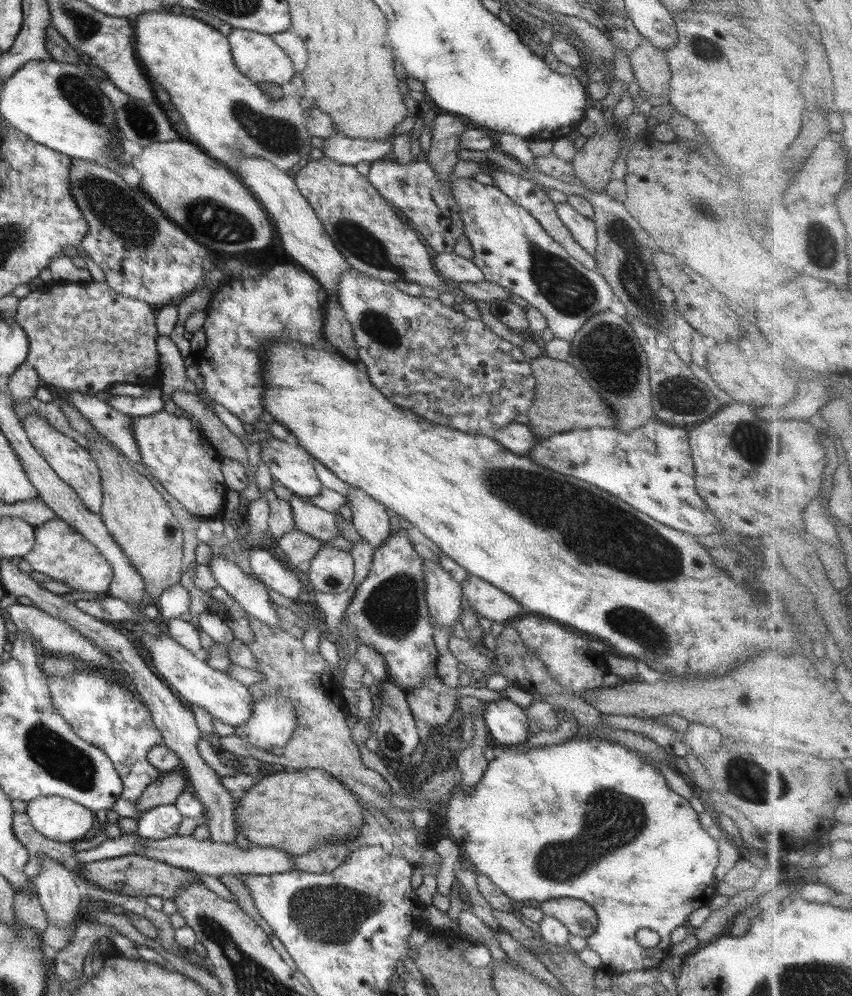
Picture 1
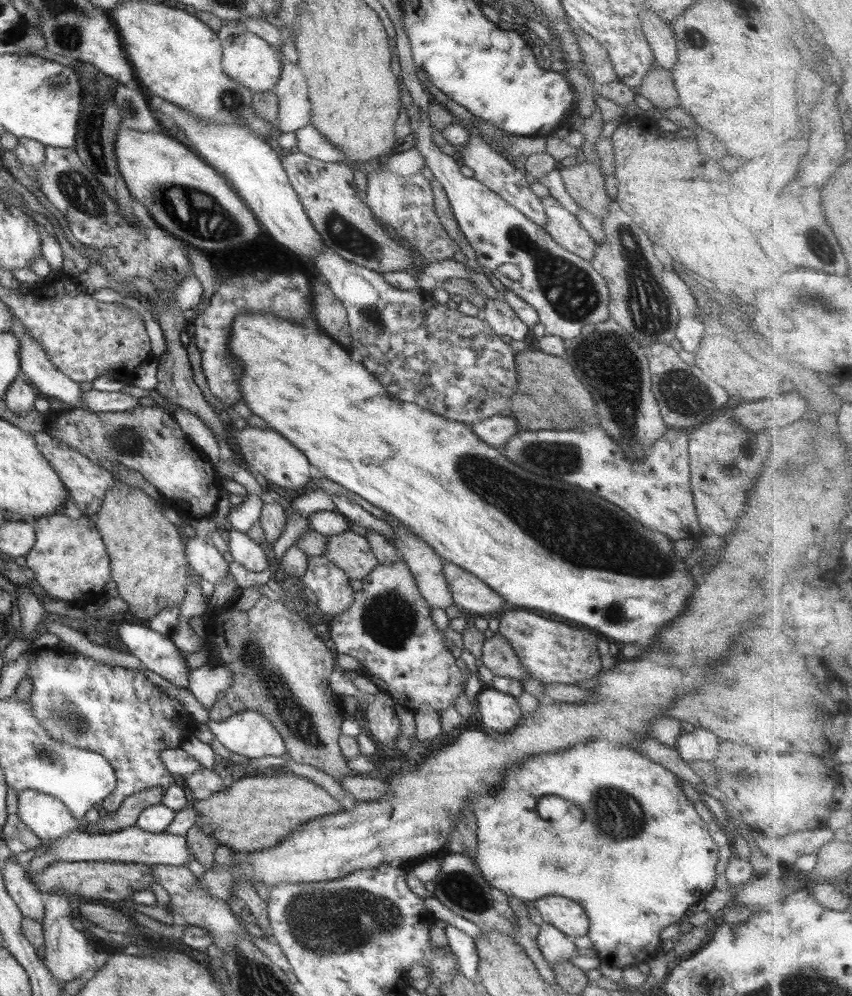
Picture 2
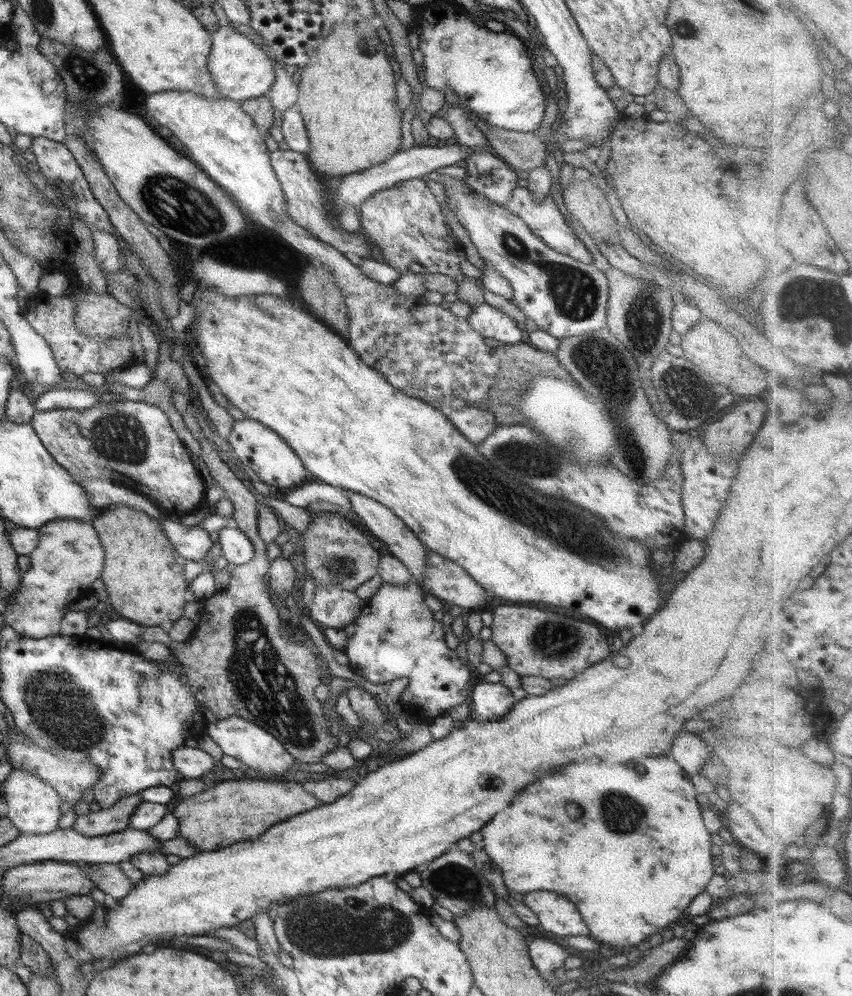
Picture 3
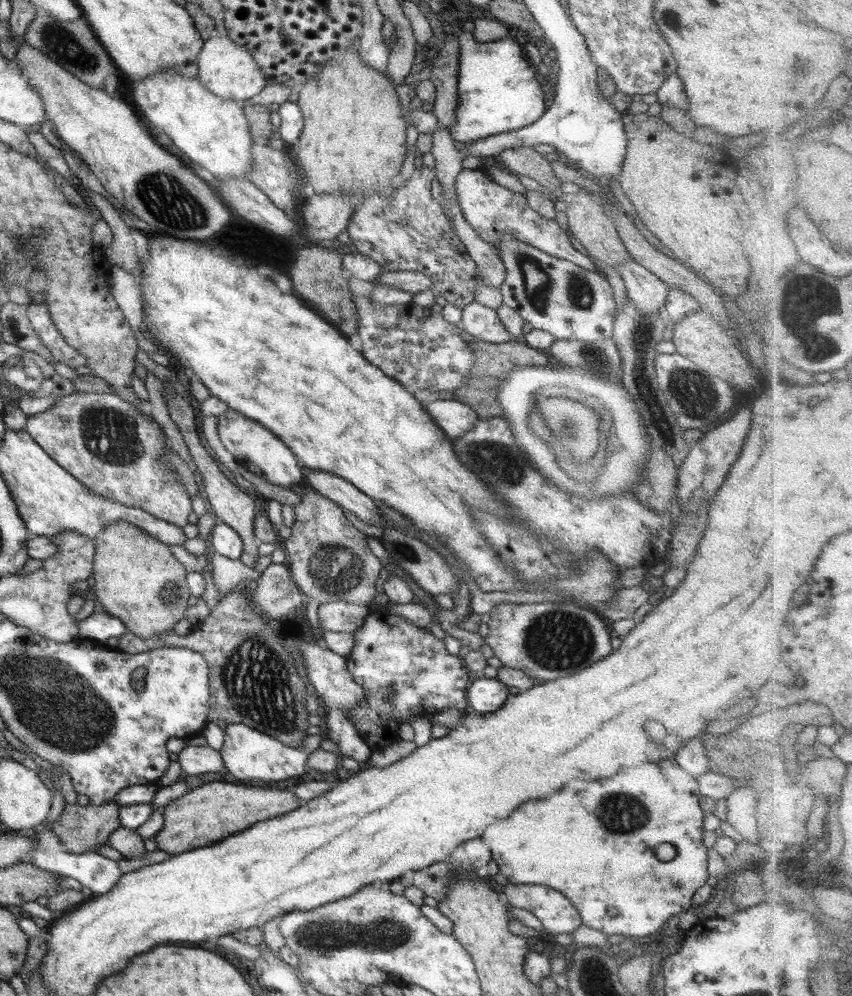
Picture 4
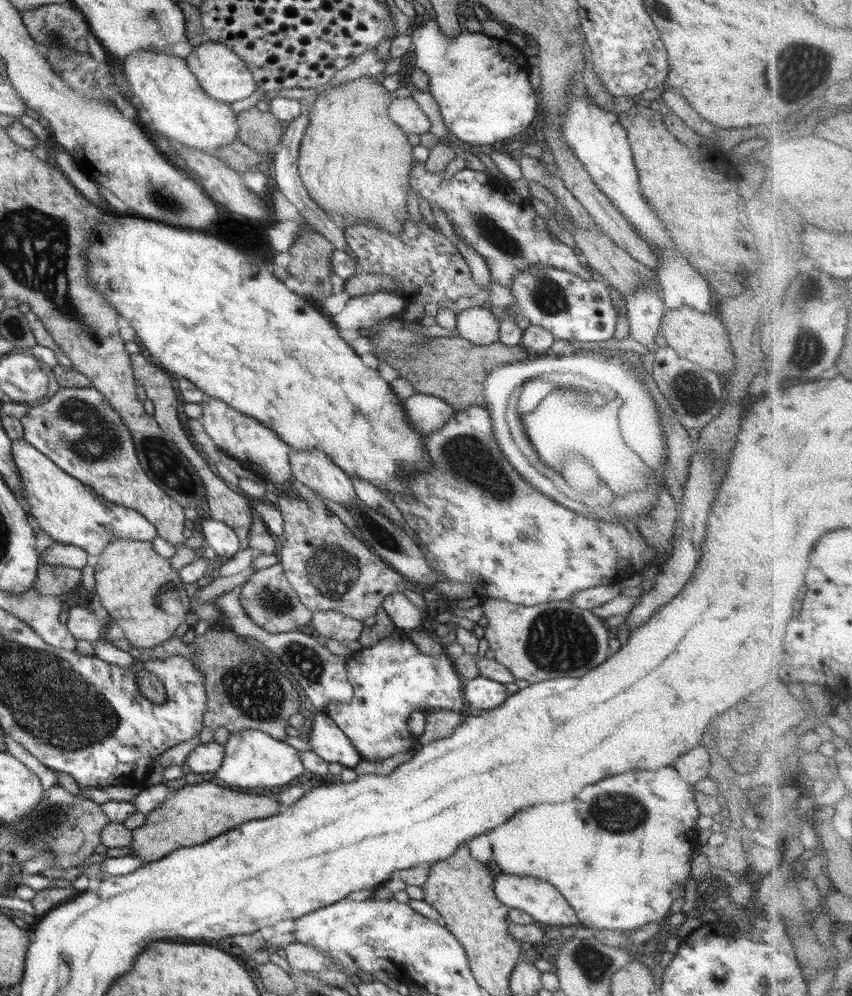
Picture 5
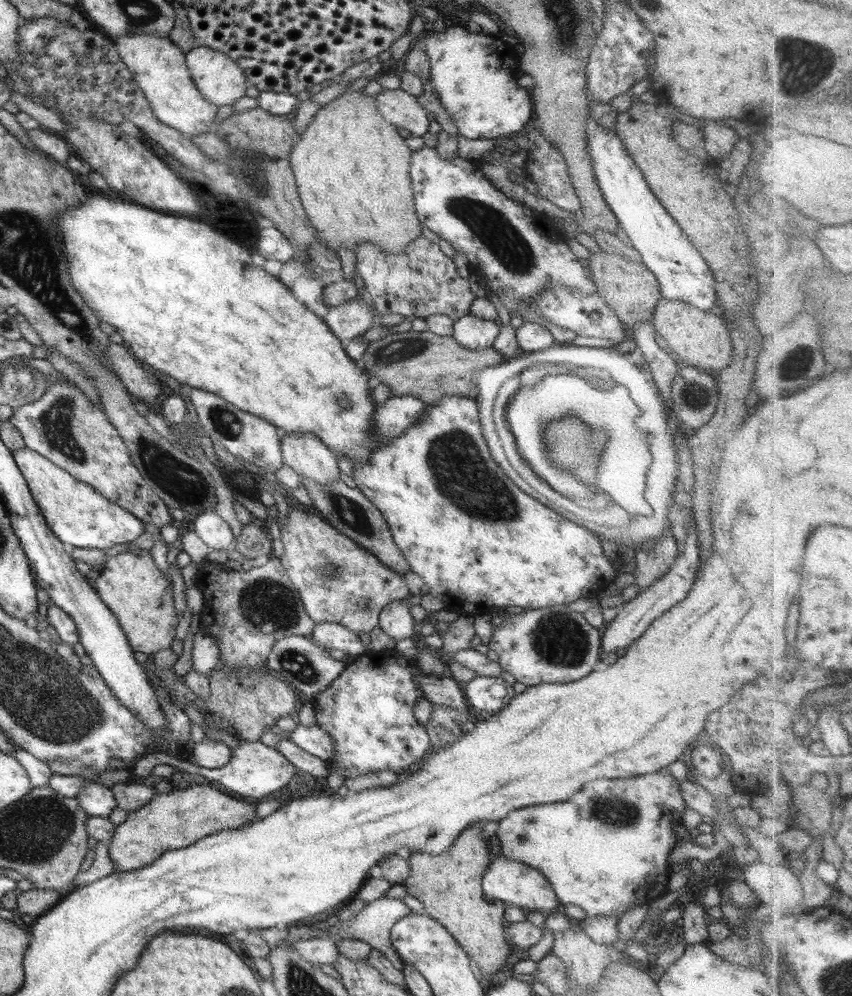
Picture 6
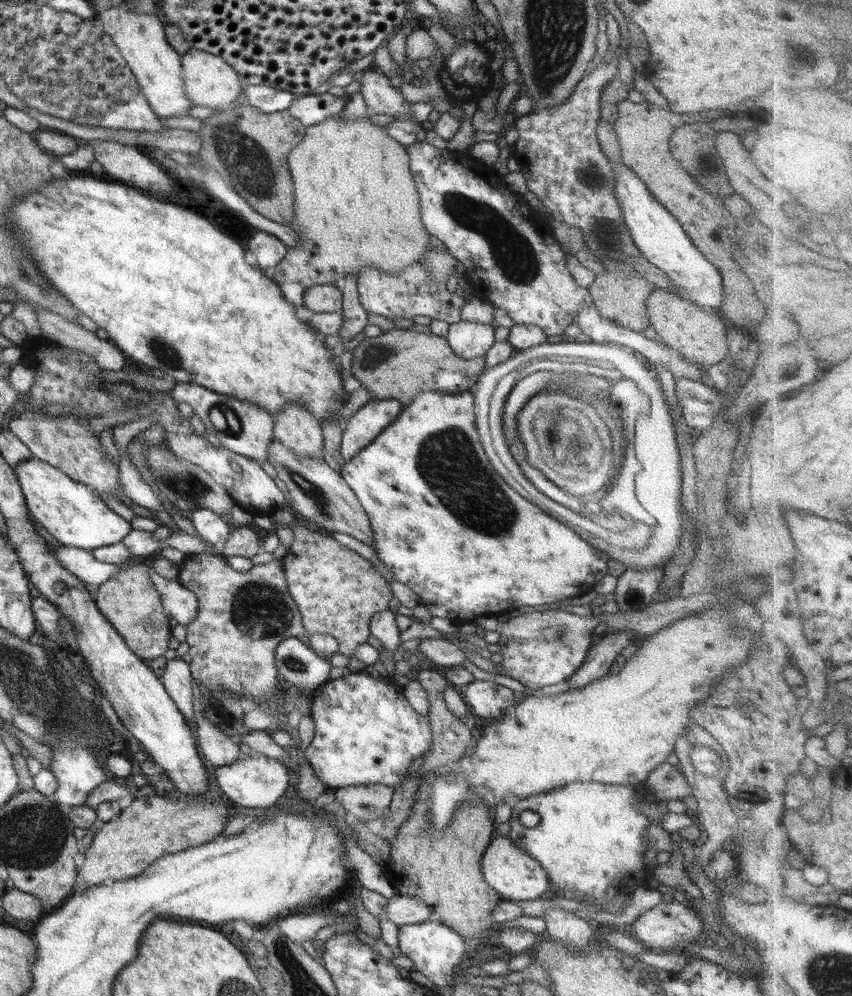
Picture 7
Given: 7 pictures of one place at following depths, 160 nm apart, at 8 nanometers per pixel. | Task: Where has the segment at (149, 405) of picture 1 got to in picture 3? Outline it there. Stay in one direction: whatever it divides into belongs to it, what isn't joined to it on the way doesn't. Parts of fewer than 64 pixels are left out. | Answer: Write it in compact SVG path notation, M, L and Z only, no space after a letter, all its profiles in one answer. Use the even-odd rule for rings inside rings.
M54 389L33 399L36 411L46 412L50 409L82 410L98 404L100 400L94 391L85 389Z

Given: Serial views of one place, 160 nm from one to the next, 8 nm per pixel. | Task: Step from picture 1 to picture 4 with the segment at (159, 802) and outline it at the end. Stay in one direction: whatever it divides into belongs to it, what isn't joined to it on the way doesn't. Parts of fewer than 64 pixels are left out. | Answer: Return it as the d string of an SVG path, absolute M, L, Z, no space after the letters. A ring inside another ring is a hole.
M66 801L62 814L49 826L49 829L60 839L63 849L70 854L84 854L105 844L110 834L121 827L119 808L119 804L114 801L99 805L88 803L85 806L79 803L70 804Z

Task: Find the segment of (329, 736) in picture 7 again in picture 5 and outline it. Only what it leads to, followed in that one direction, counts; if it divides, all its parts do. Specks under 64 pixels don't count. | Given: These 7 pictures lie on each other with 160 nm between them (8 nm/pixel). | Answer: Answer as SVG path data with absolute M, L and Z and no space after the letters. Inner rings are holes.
M396 629L389 638L377 642L376 646L362 648L360 652L348 656L346 671L348 681L354 688L352 702L330 703L324 708L324 713L351 740L361 758L368 762L380 762L405 750L415 749L417 737L408 729L408 720L412 712L429 713L434 710L466 712L467 710L462 677L456 673L452 658L446 653L436 657L420 653L414 642L408 639L408 634L402 630Z

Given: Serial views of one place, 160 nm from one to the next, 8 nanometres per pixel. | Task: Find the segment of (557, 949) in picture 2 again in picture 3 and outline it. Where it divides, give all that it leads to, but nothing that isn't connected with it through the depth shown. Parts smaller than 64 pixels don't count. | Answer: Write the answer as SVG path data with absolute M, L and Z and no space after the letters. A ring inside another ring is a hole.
M546 937L529 939L528 946L533 965L543 975L564 966L565 958L570 955L570 949L564 949L555 941L548 940Z

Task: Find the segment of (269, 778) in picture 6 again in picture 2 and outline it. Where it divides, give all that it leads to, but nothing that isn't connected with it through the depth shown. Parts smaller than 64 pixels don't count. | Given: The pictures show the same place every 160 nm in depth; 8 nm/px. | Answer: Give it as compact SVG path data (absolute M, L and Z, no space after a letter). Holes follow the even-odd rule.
M256 711L237 713L223 722L210 719L205 725L218 742L232 752L242 753L246 758L283 757L287 754L280 733Z

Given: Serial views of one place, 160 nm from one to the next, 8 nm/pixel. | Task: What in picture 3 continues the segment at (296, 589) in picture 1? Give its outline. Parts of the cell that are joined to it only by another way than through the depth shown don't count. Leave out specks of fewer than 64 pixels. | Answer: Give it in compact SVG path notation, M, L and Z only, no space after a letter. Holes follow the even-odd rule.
M238 527L221 528L216 532L215 539L229 564L244 564L254 556L252 541Z

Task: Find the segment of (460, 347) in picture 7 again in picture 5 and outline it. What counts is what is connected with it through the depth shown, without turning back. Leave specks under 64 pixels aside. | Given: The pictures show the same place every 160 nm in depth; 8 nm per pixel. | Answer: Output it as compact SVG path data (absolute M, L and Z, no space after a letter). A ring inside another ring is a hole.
M483 307L468 308L457 315L460 337L478 346L499 341L499 319Z

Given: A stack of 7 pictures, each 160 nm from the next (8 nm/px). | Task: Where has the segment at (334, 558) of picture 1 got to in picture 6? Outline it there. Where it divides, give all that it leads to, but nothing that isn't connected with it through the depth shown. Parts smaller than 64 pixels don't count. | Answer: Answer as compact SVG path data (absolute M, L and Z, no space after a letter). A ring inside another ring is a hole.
M337 622L315 623L311 632L311 640L314 644L328 650L339 650L348 655L362 655L365 648L358 635L350 632L345 626Z

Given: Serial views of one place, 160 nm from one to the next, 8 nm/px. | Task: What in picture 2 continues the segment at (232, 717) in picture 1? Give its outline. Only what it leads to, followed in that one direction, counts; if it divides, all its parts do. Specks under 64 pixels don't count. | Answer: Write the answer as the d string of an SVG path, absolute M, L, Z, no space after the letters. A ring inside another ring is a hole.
M120 619L114 622L116 623L116 633L120 637L120 641L128 647L129 654L141 660L147 670L160 675L179 688L189 688L190 669L186 667L184 655L182 655L182 652L178 650L169 637L164 637L160 633L154 632L151 628L142 626L139 623L128 623Z

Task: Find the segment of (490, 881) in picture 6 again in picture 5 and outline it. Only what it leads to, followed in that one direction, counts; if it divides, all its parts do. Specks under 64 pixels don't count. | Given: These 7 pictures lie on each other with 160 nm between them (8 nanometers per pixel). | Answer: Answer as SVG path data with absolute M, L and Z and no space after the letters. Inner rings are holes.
M500 873L495 875L492 885L496 898L508 908L517 908L530 914L534 921L545 927L553 926L578 926L579 920L576 911L568 904L568 901L546 880L533 876L518 876L513 874Z

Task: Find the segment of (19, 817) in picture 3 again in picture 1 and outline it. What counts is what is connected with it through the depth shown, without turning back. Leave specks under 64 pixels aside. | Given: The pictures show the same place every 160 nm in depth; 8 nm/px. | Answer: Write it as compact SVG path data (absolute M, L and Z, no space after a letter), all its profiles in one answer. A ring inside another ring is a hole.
M39 796L29 800L25 812L45 840L54 842L84 840L84 835L92 828L94 820L90 809L61 796Z

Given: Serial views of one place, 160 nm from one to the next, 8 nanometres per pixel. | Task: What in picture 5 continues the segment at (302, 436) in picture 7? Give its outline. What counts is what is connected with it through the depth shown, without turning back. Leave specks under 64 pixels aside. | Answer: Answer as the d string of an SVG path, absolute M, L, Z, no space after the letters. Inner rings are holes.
M290 449L289 461L292 476L340 505L351 505L358 496L352 486L349 474L346 474L334 461L318 449Z

